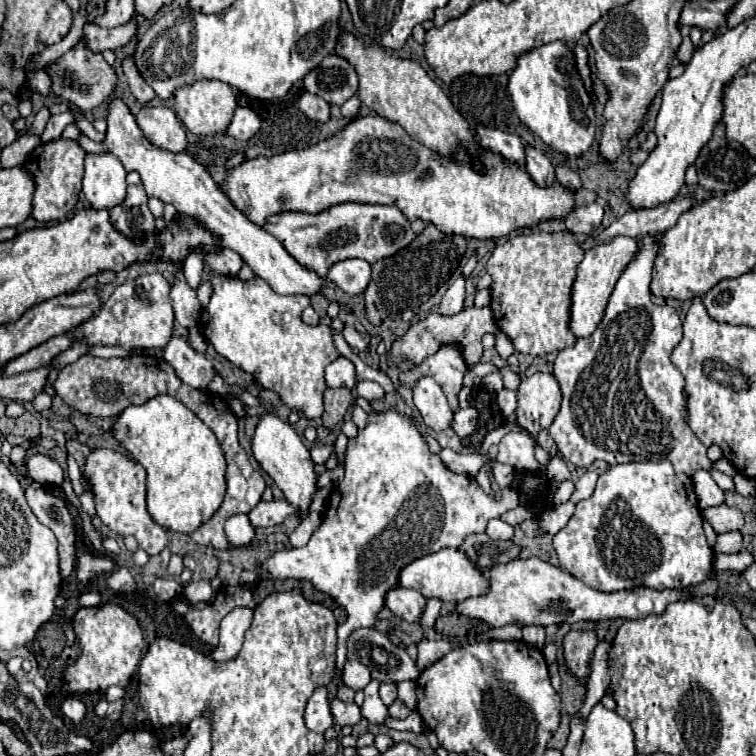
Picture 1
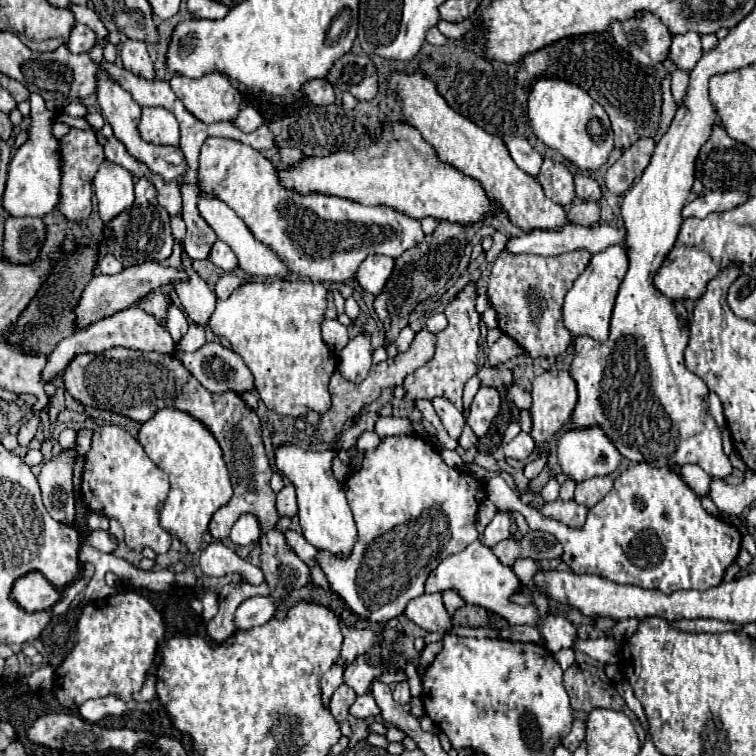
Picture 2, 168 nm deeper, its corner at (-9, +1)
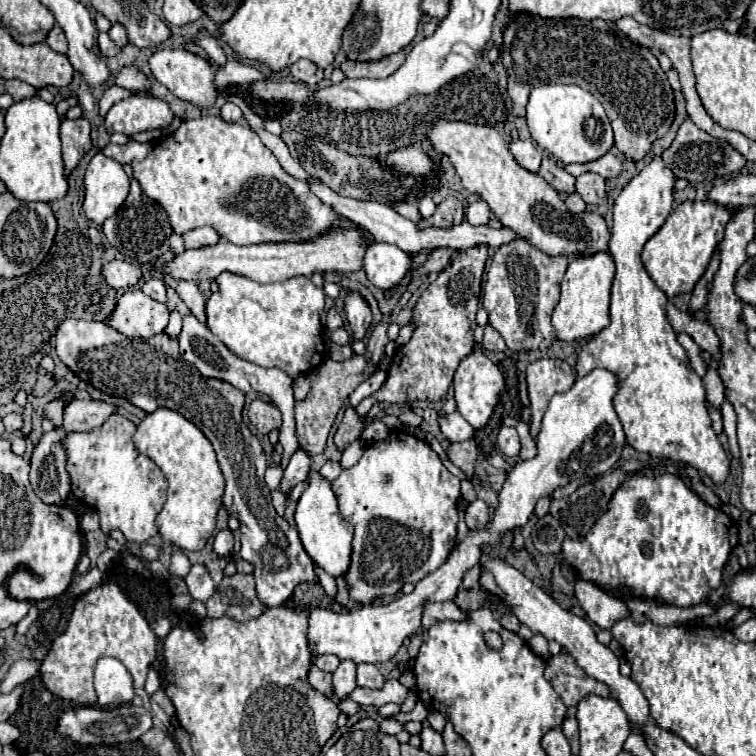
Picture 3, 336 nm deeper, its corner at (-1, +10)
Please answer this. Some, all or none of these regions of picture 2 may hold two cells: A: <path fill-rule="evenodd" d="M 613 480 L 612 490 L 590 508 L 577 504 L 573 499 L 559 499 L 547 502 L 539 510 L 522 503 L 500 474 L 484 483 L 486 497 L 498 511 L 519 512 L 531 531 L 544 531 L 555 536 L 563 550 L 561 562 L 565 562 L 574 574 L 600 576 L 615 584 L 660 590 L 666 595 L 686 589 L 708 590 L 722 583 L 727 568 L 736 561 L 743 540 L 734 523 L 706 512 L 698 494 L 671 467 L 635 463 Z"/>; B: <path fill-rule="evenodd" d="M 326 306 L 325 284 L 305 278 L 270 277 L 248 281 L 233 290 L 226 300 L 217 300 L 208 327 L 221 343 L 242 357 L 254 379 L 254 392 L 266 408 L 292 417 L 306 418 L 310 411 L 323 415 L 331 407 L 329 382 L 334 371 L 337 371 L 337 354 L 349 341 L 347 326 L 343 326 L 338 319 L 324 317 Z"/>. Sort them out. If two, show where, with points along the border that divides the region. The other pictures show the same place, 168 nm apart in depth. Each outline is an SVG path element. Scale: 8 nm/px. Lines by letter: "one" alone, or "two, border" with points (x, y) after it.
A: two, border (587, 508), (583, 523), (576, 527), (567, 525), (552, 517), (546, 517), (539, 510)
B: two, border (325, 318), (320, 323), (320, 334), (326, 345), (336, 355)

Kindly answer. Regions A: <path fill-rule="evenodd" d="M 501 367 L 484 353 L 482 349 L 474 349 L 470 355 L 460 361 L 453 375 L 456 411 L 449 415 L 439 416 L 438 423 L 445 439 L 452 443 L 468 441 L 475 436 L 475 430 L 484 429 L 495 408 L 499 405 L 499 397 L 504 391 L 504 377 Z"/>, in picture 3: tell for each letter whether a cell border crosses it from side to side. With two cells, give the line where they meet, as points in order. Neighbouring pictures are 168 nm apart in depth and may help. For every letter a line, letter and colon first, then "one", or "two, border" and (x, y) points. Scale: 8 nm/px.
A: two, border (456, 410), (465, 419), (475, 429)

